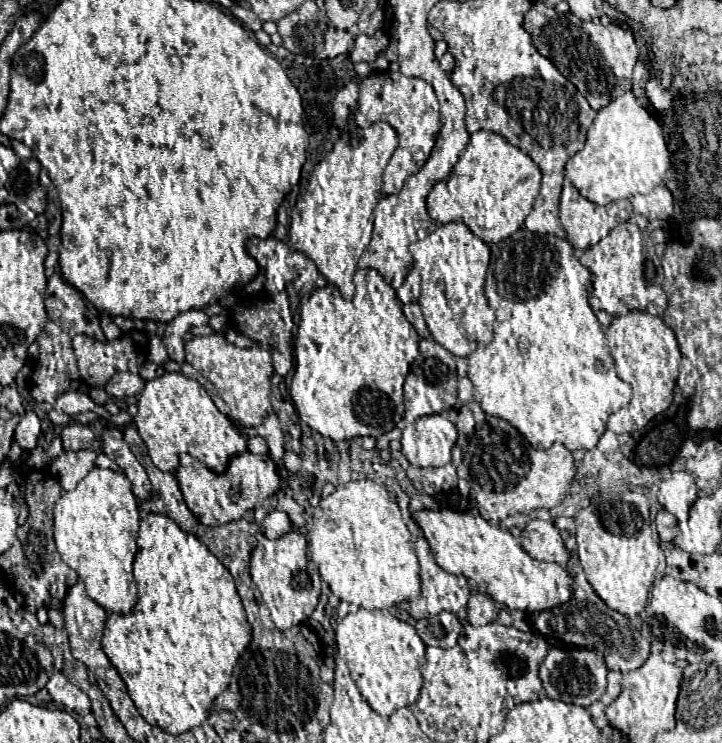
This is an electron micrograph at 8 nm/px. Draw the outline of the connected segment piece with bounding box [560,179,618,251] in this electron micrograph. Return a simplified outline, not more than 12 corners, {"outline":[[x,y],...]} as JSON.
{"outline":[[568,179],[560,221],[572,247],[596,245],[618,225]]}

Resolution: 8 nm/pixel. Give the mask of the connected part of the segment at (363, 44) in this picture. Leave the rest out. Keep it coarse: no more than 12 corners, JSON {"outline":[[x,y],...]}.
{"outline":[[382,31],[358,35],[350,53],[354,63],[372,65],[390,44]]}

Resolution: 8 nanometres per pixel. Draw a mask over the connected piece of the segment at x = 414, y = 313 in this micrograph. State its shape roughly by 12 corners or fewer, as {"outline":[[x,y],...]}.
{"outline":[[418,303],[404,305],[406,319],[420,337],[430,337]]}

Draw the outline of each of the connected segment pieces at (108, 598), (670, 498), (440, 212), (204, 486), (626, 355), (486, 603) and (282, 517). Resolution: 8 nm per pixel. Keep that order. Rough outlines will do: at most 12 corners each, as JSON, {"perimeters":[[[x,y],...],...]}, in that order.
{"perimeters":[[[94,467],[54,505],[58,553],[106,613],[136,605],[138,501]],[[672,473],[658,487],[660,505],[678,521],[698,497],[690,473]],[[492,131],[470,135],[428,195],[436,223],[484,243],[532,211],[540,169]],[[250,451],[222,475],[182,455],[176,479],[210,527],[242,519],[282,489]],[[646,311],[614,317],[606,341],[632,409],[605,431],[632,433],[670,407],[681,354]],[[486,593],[468,599],[468,621],[486,625],[496,621],[498,607]],[[272,511],[262,521],[264,535],[278,539],[290,531],[284,511]]]}

